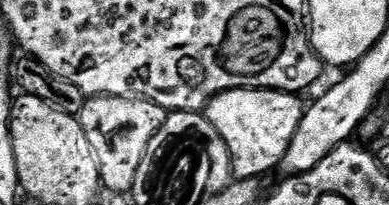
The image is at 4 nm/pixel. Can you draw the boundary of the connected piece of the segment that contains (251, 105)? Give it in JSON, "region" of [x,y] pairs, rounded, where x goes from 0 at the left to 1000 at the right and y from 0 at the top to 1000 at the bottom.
{"region":[[[584,439],[568,459],[553,459],[548,478],[535,498],[530,522],[530,571],[540,610],[550,624],[550,644],[560,644],[560,663],[571,663],[571,683],[581,702],[586,727],[586,761],[591,776],[591,829],[599,829],[599,854],[607,868],[666,868],[676,873],[679,849],[697,839],[707,810],[717,815],[730,785],[735,741],[746,722],[746,702],[756,683],[756,663],[766,644],[766,624],[776,605],[776,566],[781,561],[787,517],[784,502],[771,502],[774,483],[756,459],[738,459],[730,439]]]}

